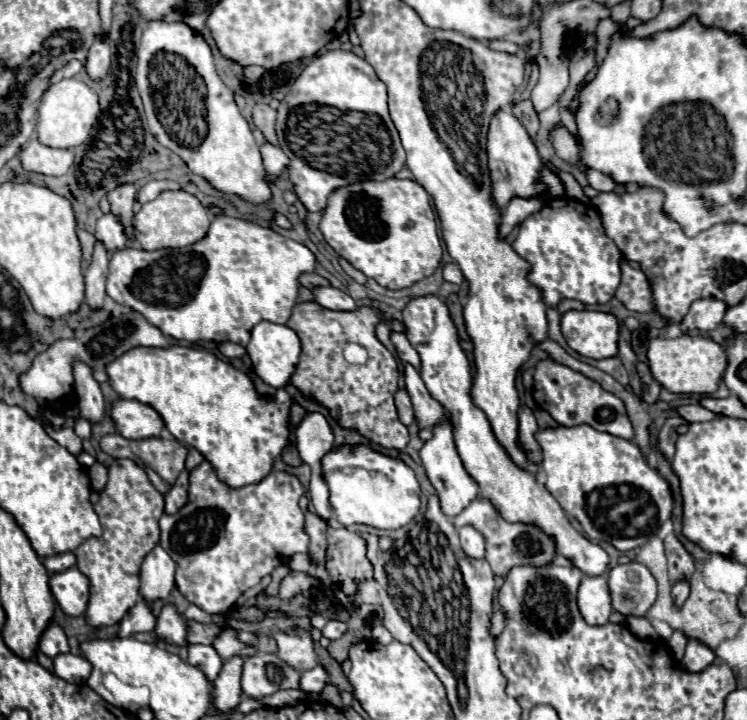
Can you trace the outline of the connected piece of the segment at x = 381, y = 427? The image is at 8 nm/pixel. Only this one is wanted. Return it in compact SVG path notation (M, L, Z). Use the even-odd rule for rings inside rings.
M298 303L292 311L292 317L288 319L288 327L294 329L302 343L300 361L296 365L296 371L292 373L292 383L308 397L314 397L318 403L330 409L332 417L340 421L342 427L358 429L362 435L366 435L370 441L386 447L386 449L404 449L408 443L408 429L400 423L394 407L394 393L398 391L398 363L392 357L392 353L378 341L376 337L376 325L382 321L382 311L374 307L358 307L354 311L330 311L320 307L318 303ZM346 343L358 343L364 349L368 349L368 363L366 365L352 365L342 357Z

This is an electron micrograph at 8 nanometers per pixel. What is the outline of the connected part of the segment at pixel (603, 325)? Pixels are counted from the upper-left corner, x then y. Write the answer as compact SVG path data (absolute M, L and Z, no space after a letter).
M568 311L562 315L562 333L566 343L590 359L618 355L620 319L602 311Z

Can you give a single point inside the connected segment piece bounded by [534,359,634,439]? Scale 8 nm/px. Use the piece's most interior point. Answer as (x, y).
(572, 399)

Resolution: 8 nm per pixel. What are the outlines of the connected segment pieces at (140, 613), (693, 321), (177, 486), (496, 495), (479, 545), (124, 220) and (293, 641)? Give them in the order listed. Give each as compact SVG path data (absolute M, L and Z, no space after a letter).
M144 601L136 603L120 621L120 629L116 637L130 637L134 633L144 633L144 631L152 631L156 625L156 619L152 615L150 605L146 605Z
M700 299L694 301L688 309L688 313L684 315L684 319L680 321L680 331L712 331L720 325L724 313L726 313L726 305L718 299Z
M182 471L176 479L176 483L170 487L170 491L164 495L166 513L176 513L188 499L188 471Z
M436 295L416 297L412 299L406 309L402 311L404 325L406 325L406 337L412 343L412 347L418 351L422 359L420 375L426 385L426 389L444 405L448 421L452 421L454 441L456 449L460 453L460 459L466 467L466 471L476 479L476 483L482 489L482 495L494 503L494 507L500 511L500 515L514 523L534 523L540 525L550 537L554 537L558 553L568 557L574 567L584 571L586 575L602 575L608 565L606 551L588 541L584 535L580 535L568 521L566 513L558 505L558 501L546 491L546 487L536 481L534 475L526 473L524 469L516 467L508 453L502 449L502 445L496 441L492 427L486 419L486 415L472 403L470 399L470 385L472 385L472 369L470 361L464 355L460 347L460 339L456 333L456 327L450 319L446 303Z
M470 525L458 529L460 535L460 545L468 557L474 559L484 559L484 537Z
M120 185L114 191L108 193L108 201L110 201L110 211L118 217L118 221L124 227L124 235L126 237L134 237L132 233L132 221L134 221L134 201L136 201L136 187L134 185Z
M277 630L274 639L278 643L278 657L292 665L292 669L304 673L312 669L312 665L318 665L312 639L304 631Z

